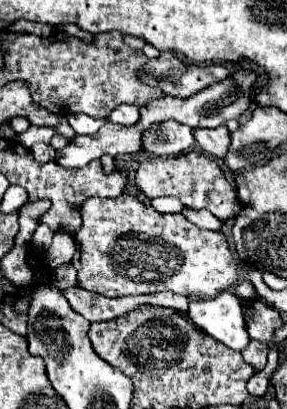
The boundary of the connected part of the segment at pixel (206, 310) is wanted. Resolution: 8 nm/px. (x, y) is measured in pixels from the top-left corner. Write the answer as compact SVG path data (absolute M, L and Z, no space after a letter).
M232 292L218 294L212 300L192 300L188 310L188 316L200 330L228 348L242 352L250 342L242 318L242 302Z

